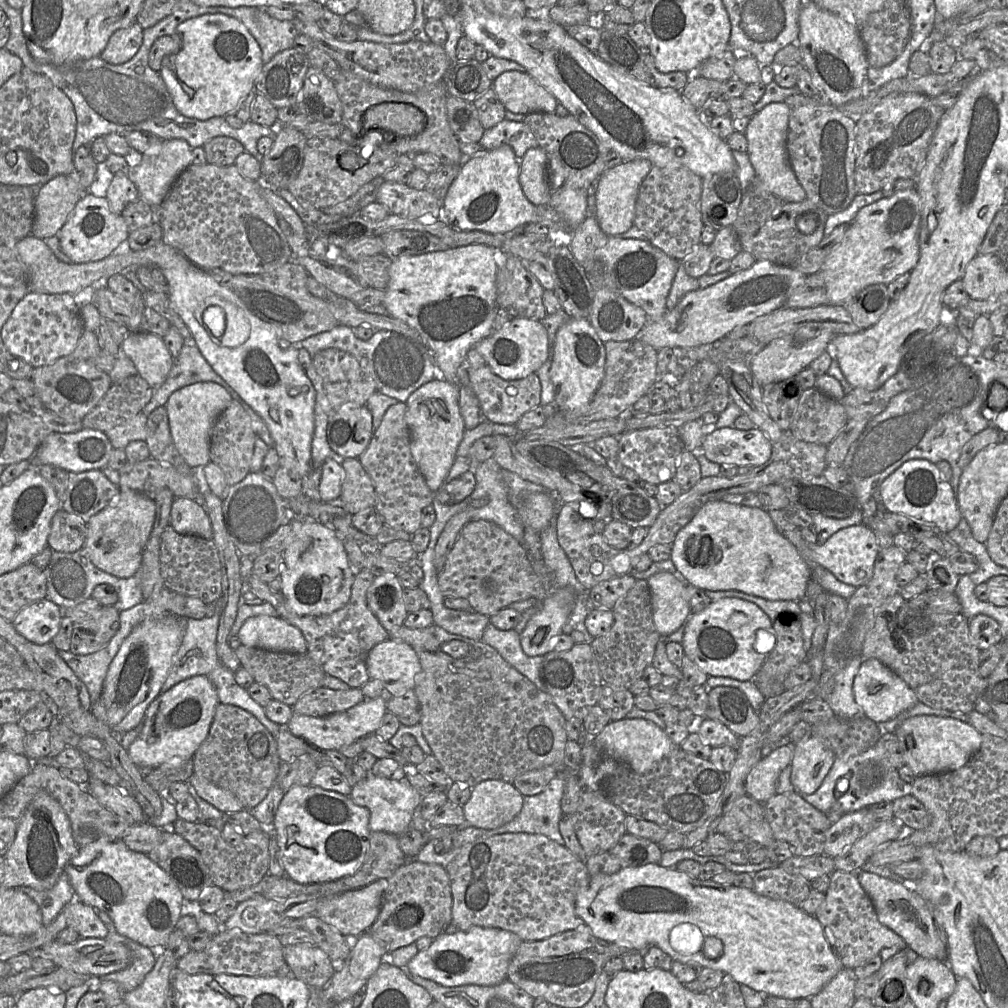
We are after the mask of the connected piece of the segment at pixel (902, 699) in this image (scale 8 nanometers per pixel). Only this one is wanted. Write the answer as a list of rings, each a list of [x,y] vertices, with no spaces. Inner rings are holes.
[[[875,658],[863,660],[854,678],[853,693],[856,703],[874,722],[882,723],[915,706],[919,699],[910,686],[894,671]]]

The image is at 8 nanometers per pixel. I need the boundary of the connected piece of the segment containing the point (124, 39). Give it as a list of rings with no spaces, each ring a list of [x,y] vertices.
[[[137,22],[116,30],[99,55],[104,61],[119,65],[132,59],[143,43],[144,29]]]

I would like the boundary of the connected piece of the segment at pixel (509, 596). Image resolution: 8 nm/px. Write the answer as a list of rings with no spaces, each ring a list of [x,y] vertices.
[[[470,520],[461,529],[437,580],[444,597],[464,598],[474,611],[488,617],[512,603],[535,598],[542,601],[548,590],[534,571],[524,546],[497,524]]]

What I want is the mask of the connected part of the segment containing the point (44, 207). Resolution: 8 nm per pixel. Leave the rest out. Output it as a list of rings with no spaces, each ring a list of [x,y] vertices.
[[[79,173],[59,175],[45,183],[38,191],[35,198],[35,217],[32,228],[32,235],[47,239],[52,236],[57,236],[75,209],[77,203],[84,197],[85,192],[80,185]]]

